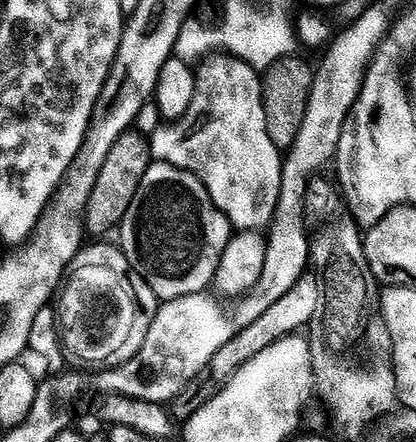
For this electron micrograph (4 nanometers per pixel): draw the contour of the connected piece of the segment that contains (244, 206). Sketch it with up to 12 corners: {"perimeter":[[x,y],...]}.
{"perimeter":[[210,53],[158,163],[203,181],[238,232],[268,228],[282,148],[262,76]]}

